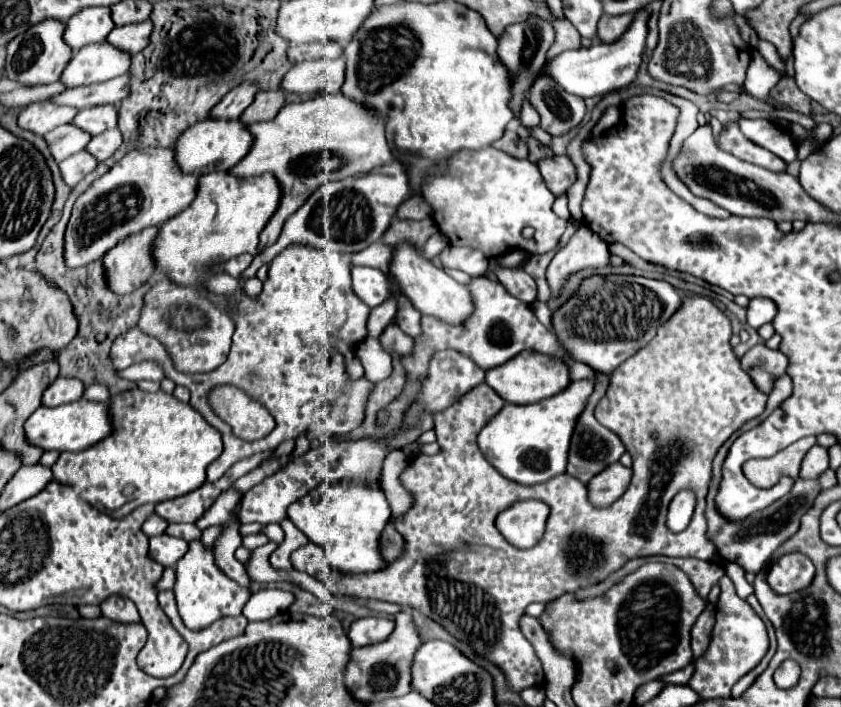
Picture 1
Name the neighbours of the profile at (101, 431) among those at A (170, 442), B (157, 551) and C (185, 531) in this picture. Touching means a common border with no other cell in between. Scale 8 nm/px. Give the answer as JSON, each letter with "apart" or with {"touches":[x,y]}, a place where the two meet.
{"A":{"touches":[97,441]},"B":"apart","C":"apart"}

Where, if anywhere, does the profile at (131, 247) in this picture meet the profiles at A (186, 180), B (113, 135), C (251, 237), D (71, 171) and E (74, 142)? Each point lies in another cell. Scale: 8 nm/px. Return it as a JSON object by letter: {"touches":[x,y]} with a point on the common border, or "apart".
{"A":{"touches":[127,237]},"B":"apart","C":{"touches":[151,251]},"D":"apart","E":"apart"}

